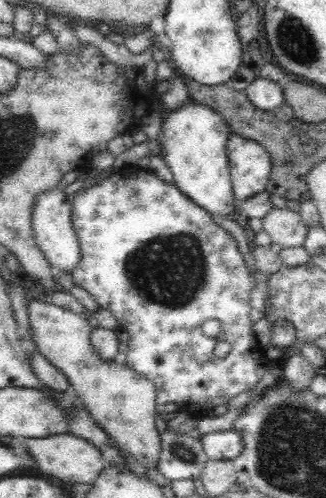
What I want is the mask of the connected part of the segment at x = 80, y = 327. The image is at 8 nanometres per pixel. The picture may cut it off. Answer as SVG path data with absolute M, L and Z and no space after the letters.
M34 297L28 301L27 314L29 315L29 332L32 334L32 342L36 350L67 377L70 388L75 390L77 397L81 399L83 407L90 412L94 422L110 436L116 446L123 448L145 467L155 468L159 460L159 450L161 450L159 432L155 429L155 417L159 412L155 385L126 364L115 362L114 359L103 360L91 344L89 323L80 314Z

